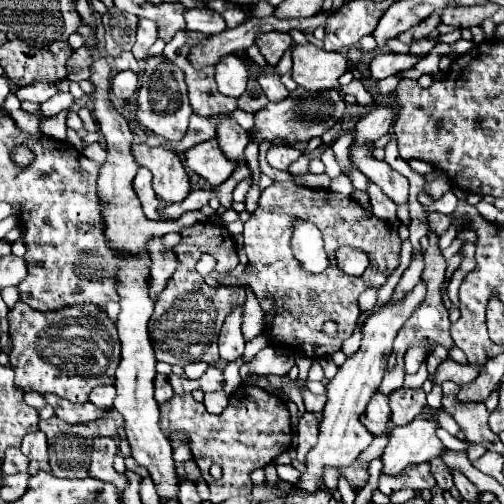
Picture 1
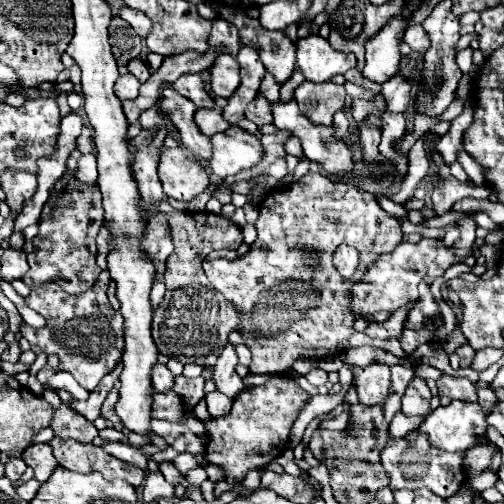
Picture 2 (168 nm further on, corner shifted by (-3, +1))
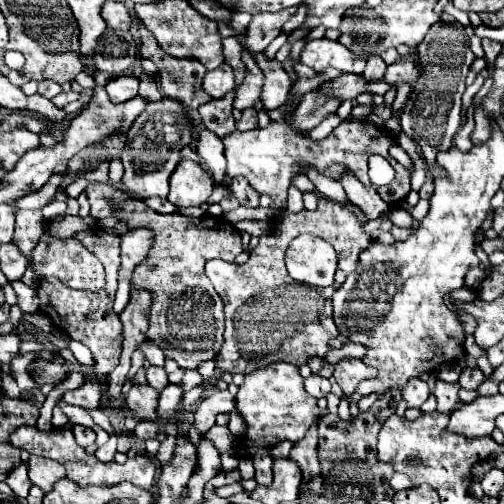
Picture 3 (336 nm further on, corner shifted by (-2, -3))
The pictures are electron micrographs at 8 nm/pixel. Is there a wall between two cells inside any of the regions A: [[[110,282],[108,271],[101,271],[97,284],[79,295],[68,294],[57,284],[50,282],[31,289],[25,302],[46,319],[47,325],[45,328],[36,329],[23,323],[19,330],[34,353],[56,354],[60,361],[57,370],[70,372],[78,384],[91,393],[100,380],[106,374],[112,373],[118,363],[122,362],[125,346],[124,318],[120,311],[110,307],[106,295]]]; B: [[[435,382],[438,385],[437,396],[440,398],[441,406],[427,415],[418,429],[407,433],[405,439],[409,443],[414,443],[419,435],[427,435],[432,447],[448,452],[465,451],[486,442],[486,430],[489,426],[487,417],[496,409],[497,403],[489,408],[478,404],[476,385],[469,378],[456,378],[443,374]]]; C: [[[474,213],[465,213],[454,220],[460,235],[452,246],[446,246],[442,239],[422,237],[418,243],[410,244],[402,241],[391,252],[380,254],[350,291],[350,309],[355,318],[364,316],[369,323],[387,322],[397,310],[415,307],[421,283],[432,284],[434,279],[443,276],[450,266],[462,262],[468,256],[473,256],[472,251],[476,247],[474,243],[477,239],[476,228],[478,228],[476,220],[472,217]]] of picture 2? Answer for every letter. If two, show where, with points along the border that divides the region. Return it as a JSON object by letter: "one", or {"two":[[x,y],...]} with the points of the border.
{"A":"one","B":{"two":[[477,401],[452,399],[445,406],[441,406]]},"C":"one"}

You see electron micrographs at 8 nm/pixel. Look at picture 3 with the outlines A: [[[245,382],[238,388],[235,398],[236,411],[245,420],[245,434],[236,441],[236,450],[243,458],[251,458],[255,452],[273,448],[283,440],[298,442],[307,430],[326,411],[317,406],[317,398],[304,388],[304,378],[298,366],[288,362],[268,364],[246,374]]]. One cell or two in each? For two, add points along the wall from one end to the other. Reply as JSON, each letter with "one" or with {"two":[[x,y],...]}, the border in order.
{"A":"one"}

